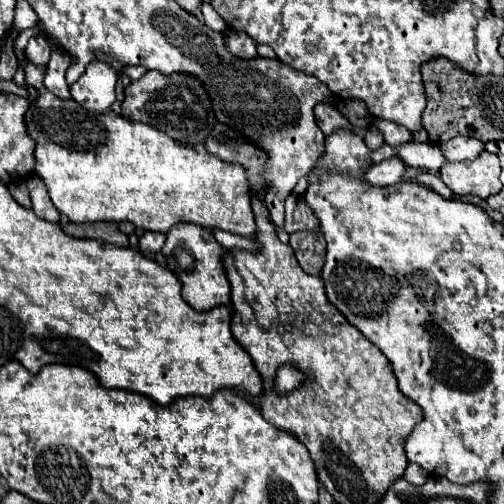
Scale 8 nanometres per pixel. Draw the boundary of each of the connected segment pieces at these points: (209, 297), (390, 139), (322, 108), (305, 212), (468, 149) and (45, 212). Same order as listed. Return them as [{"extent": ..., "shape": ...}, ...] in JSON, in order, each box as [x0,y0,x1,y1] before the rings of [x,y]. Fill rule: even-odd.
[{"extent":[161,225,231,311],"shape":[[[177,225],[167,233],[167,241],[161,249],[167,267],[181,279],[183,295],[189,305],[199,311],[209,311],[217,305],[231,305],[231,283],[225,273],[223,257],[229,249],[225,249],[213,237],[211,229],[199,225]]]},{"extent":[372,117,413,147],"shape":[[[375,117],[372,121],[372,125],[375,125],[375,127],[385,135],[385,143],[391,145],[391,147],[401,147],[401,145],[413,141],[413,133],[411,133],[409,129],[397,125],[397,123],[393,123],[393,121]]]},{"extent":[315,103,353,135],"shape":[[[327,103],[317,105],[317,109],[315,109],[315,121],[317,121],[317,125],[321,127],[321,131],[325,135],[331,135],[337,129],[351,129],[353,131],[353,125],[335,107],[331,107]]]},{"extent":[283,193,319,233],"shape":[[[291,193],[285,199],[285,225],[283,225],[283,229],[287,233],[319,227],[319,219],[315,217],[315,213],[311,213],[313,209],[303,199],[305,199],[303,195],[295,195],[295,193]]]},{"extent":[437,137,483,161],"shape":[[[453,137],[445,143],[439,143],[437,147],[447,161],[467,161],[483,151],[483,143],[473,141],[473,137]]]},{"extent":[27,177,59,223],"shape":[[[29,177],[27,181],[29,193],[31,193],[31,201],[33,201],[33,211],[37,217],[51,221],[51,223],[59,223],[59,213],[53,207],[53,201],[47,193],[47,187],[43,185],[43,181],[39,177]]]}]

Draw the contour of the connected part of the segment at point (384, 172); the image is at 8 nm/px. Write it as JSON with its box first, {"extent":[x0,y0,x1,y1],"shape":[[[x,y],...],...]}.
{"extent":[365,157,405,187],"shape":[[[391,157],[381,163],[371,165],[365,173],[365,181],[375,187],[389,187],[389,185],[399,183],[403,179],[403,175],[405,175],[403,161],[399,157]]]}

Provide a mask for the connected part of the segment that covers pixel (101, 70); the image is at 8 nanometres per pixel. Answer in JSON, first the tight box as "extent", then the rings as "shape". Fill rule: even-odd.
{"extent":[71,59,119,111],"shape":[[[93,59],[77,83],[71,85],[71,95],[79,105],[93,111],[105,111],[115,101],[115,85],[119,71],[105,61]]]}

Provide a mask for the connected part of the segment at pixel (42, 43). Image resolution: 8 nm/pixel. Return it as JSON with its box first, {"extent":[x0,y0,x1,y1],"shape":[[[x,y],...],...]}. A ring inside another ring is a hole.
{"extent":[27,35,51,65],"shape":[[[45,35],[39,37],[31,37],[29,45],[27,45],[27,59],[35,65],[45,65],[49,63],[49,55],[51,55],[51,47]]]}

